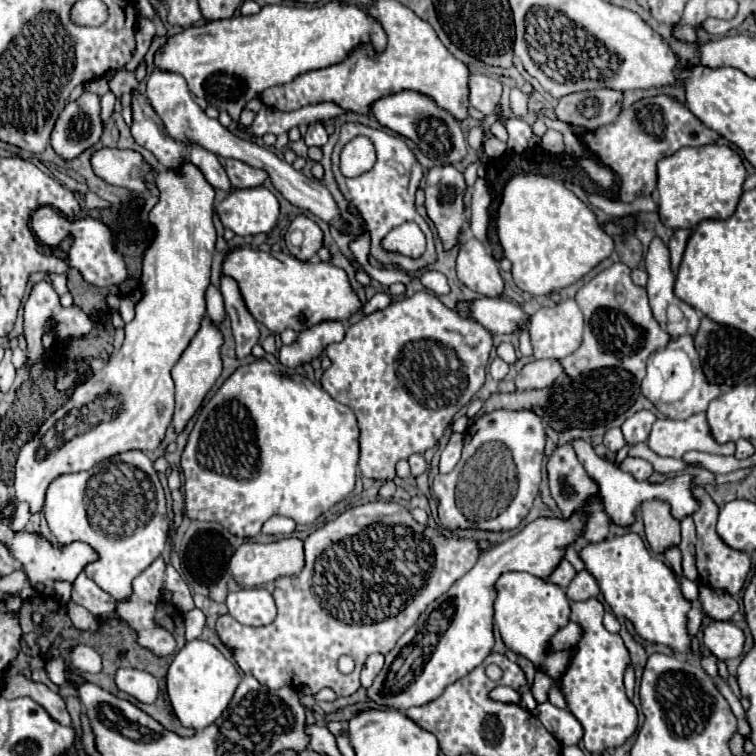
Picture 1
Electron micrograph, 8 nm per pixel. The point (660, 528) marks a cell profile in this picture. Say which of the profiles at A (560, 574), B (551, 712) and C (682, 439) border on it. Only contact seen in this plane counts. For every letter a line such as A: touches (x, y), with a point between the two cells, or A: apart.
A: apart
B: apart
C: apart

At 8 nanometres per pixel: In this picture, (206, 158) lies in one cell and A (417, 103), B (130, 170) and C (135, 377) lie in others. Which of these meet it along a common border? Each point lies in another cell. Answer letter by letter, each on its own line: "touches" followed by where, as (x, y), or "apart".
A: apart
B: apart
C: touches (203, 173)

